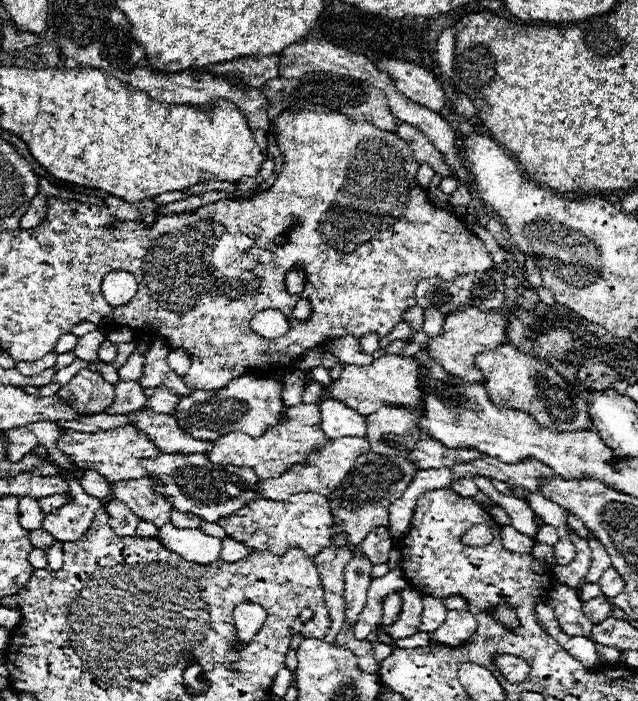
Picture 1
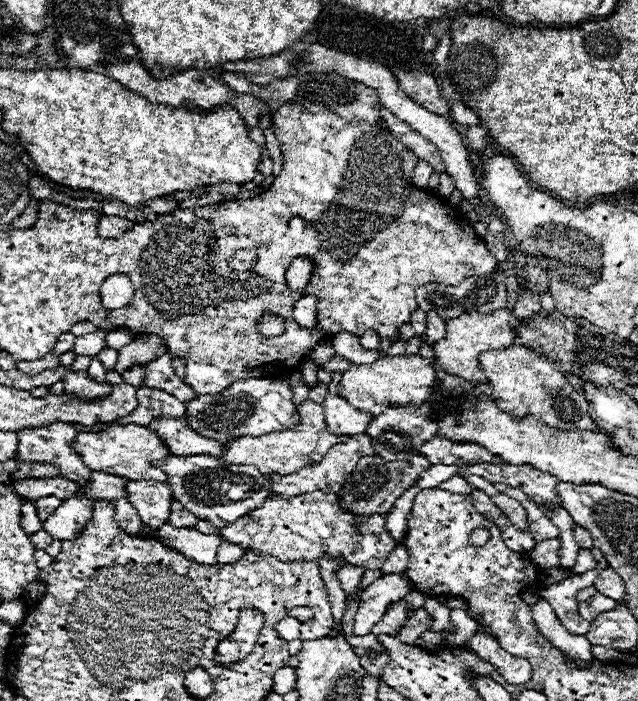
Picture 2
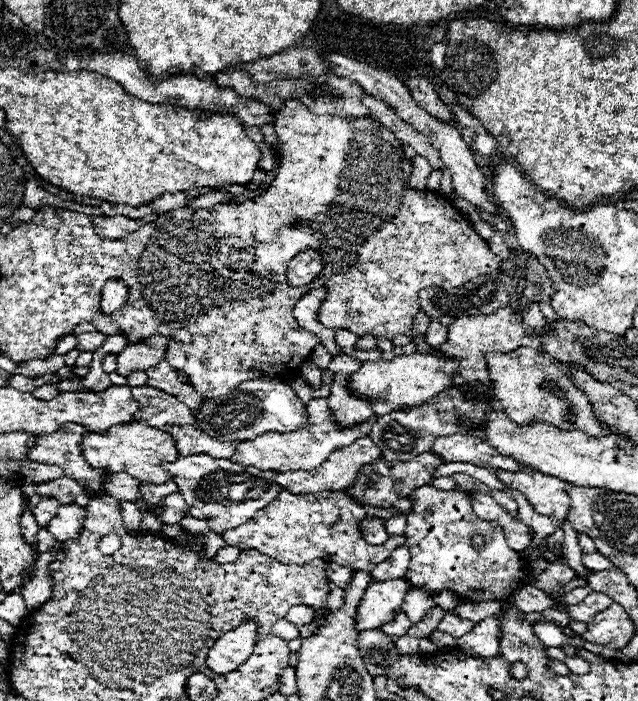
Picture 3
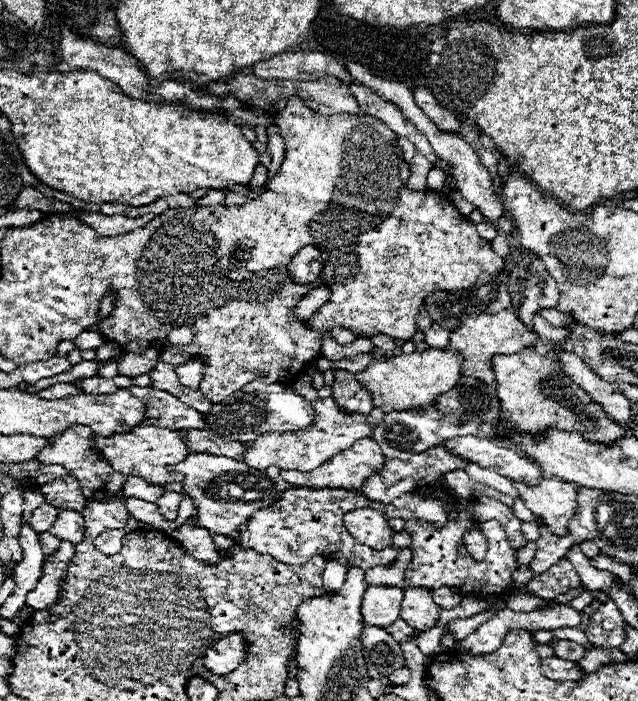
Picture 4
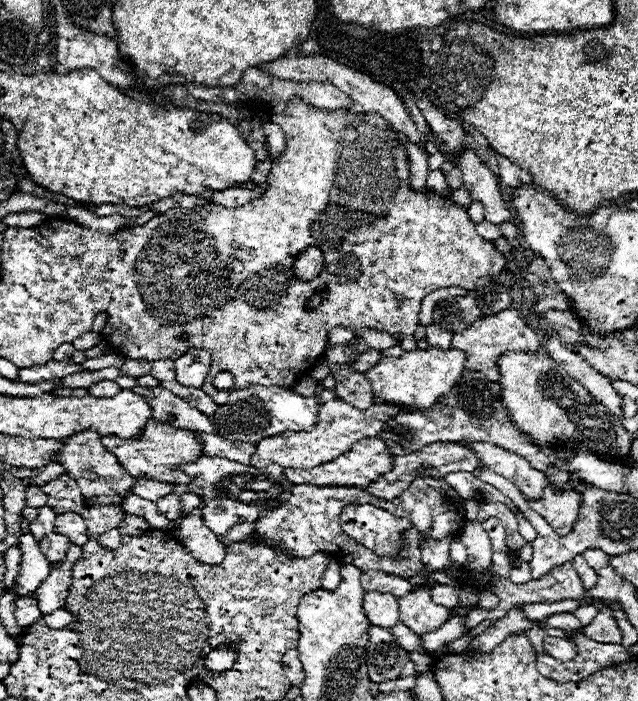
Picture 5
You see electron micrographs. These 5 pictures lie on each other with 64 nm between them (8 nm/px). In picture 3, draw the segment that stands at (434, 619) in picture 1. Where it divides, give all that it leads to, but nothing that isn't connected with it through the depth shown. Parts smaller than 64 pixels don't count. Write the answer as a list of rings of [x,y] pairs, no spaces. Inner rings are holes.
[[[446,614],[446,616],[442,618],[442,622],[438,624],[438,632],[446,632],[446,634],[450,634],[450,636],[454,636],[454,638],[464,636],[464,634],[470,632],[472,628],[474,628],[474,622],[456,618],[456,616],[452,616],[452,614]]]

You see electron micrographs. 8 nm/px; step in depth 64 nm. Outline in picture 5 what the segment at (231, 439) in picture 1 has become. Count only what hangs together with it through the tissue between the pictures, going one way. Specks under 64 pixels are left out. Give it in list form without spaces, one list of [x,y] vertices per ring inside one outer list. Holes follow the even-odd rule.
[[[330,400],[326,404],[318,404],[318,422],[312,432],[284,432],[276,436],[268,436],[256,444],[256,452],[250,458],[254,468],[266,468],[270,464],[280,464],[282,468],[300,468],[310,470],[324,462],[334,460],[336,456],[348,452],[360,438],[374,438],[380,428],[386,424],[388,416],[400,412],[402,408],[390,404],[374,404],[368,410],[352,408],[340,400]]]

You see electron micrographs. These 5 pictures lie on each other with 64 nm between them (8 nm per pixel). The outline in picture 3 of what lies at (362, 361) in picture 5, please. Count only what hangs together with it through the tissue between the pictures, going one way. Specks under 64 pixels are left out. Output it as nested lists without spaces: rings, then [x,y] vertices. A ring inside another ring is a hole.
[[[340,354],[340,356],[334,356],[334,358],[332,358],[332,362],[328,364],[328,370],[330,370],[330,372],[352,374],[352,372],[356,372],[356,370],[360,368],[360,364],[362,364],[362,362],[354,360],[354,358],[346,356],[346,354]]]

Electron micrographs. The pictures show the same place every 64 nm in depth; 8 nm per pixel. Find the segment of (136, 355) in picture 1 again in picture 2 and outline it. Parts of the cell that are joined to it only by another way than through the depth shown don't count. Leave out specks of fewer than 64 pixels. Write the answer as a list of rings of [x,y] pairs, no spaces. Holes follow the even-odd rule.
[[[142,364],[130,366],[130,368],[122,374],[122,378],[124,378],[124,382],[140,388],[140,386],[142,386],[142,378],[144,378],[144,366],[142,366]]]

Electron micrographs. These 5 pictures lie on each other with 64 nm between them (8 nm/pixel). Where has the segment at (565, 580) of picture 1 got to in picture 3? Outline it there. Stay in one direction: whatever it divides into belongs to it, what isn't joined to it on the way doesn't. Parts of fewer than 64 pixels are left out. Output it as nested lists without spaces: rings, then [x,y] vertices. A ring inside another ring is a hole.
[[[584,554],[582,556],[582,562],[586,568],[590,570],[606,570],[606,568],[612,568],[612,562],[600,554]]]

